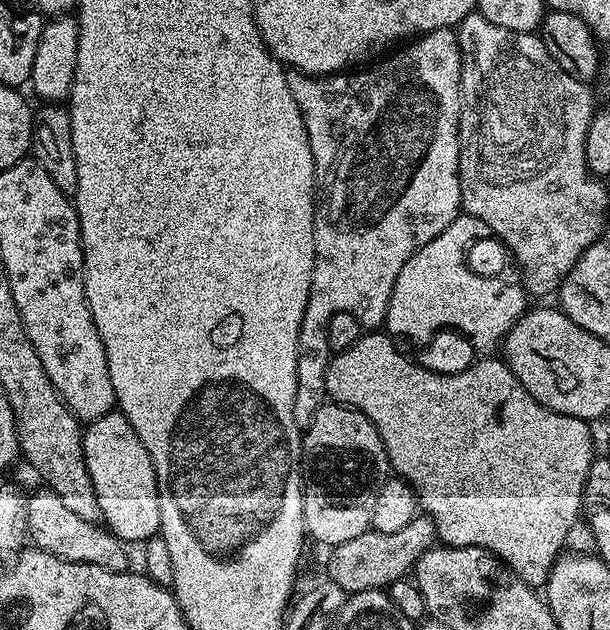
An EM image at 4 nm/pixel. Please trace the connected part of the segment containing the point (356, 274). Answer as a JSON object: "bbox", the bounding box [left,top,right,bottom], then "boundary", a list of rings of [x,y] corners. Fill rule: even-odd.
{"bbox":[289,27,462,425],"boundary":[[[444,27],[429,31],[426,35],[414,38],[410,47],[402,46],[402,51],[394,50],[390,59],[382,58],[382,63],[374,62],[374,67],[364,69],[349,69],[335,75],[306,75],[300,71],[290,70],[289,88],[301,110],[305,128],[309,134],[309,144],[313,153],[313,164],[317,170],[315,180],[315,210],[313,213],[313,236],[315,237],[315,253],[317,260],[313,266],[313,280],[309,290],[307,309],[303,313],[303,321],[299,329],[299,357],[297,358],[297,388],[295,389],[295,421],[299,425],[308,425],[315,417],[319,408],[327,402],[325,393],[325,378],[331,365],[331,352],[327,341],[327,325],[335,313],[351,313],[361,323],[362,328],[377,329],[382,326],[387,317],[387,309],[391,305],[391,295],[403,265],[413,256],[418,247],[427,245],[455,217],[462,214],[461,178],[459,177],[459,153],[461,152],[461,46],[457,40],[454,28]]]}

